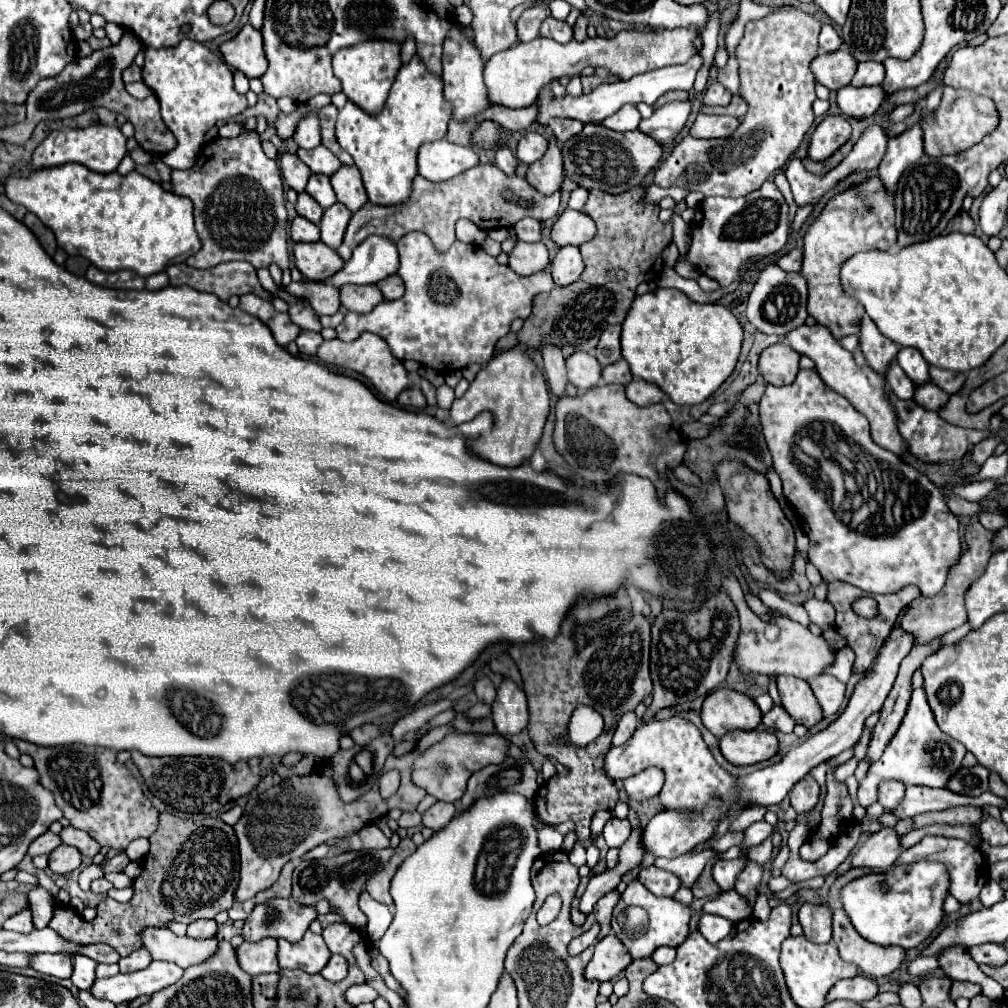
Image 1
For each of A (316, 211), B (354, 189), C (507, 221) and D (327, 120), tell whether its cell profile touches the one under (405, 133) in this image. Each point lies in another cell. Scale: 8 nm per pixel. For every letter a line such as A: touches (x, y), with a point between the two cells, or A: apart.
A: apart
B: touches (362, 181)
C: touches (399, 203)
D: touches (338, 142)

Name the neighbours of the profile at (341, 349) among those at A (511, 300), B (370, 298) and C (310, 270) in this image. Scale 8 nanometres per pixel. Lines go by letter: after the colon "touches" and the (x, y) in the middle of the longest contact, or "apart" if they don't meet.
A: touches (373, 334)
B: apart
C: apart

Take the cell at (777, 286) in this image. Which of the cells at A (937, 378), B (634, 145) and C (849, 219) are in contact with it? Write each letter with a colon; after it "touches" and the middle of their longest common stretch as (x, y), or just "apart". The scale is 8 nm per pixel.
A: apart
B: apart
C: touches (807, 291)

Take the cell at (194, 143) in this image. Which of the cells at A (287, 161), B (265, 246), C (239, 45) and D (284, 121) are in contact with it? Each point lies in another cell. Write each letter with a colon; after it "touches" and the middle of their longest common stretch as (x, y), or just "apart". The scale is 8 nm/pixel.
A: apart
B: touches (195, 160)
C: touches (227, 63)
D: apart

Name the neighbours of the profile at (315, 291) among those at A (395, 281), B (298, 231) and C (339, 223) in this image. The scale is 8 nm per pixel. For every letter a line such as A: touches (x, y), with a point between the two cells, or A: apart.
A: apart
B: apart
C: apart

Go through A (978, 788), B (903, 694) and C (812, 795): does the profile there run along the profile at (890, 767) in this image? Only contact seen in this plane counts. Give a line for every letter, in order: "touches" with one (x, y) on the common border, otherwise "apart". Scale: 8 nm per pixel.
A: touches (951, 775)
B: touches (896, 730)
C: apart

